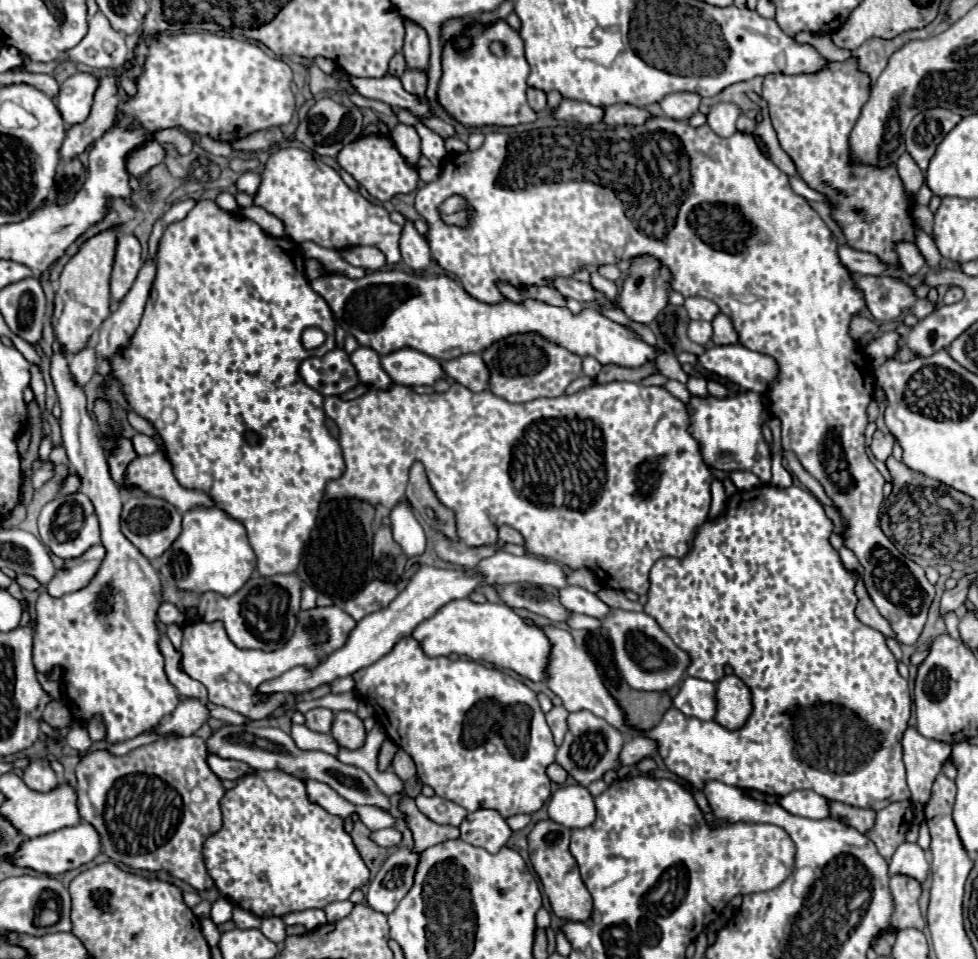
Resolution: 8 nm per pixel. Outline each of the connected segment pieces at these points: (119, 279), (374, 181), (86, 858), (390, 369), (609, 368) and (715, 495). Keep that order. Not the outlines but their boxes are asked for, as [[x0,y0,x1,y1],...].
[[110,233,142,301],[336,135,418,201],[12,821,102,875],[382,349,448,385],[594,363,656,383],[710,481,726,521]]

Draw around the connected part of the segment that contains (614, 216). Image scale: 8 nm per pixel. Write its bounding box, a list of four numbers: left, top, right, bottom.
[416,117,934,645]

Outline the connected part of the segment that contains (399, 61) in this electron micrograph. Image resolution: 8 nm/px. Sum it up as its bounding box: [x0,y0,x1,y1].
[388,53,406,77]

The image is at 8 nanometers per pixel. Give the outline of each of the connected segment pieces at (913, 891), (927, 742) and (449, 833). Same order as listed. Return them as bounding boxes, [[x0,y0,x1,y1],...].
[[890,875,926,931],[902,727,952,823],[398,795,460,851]]

